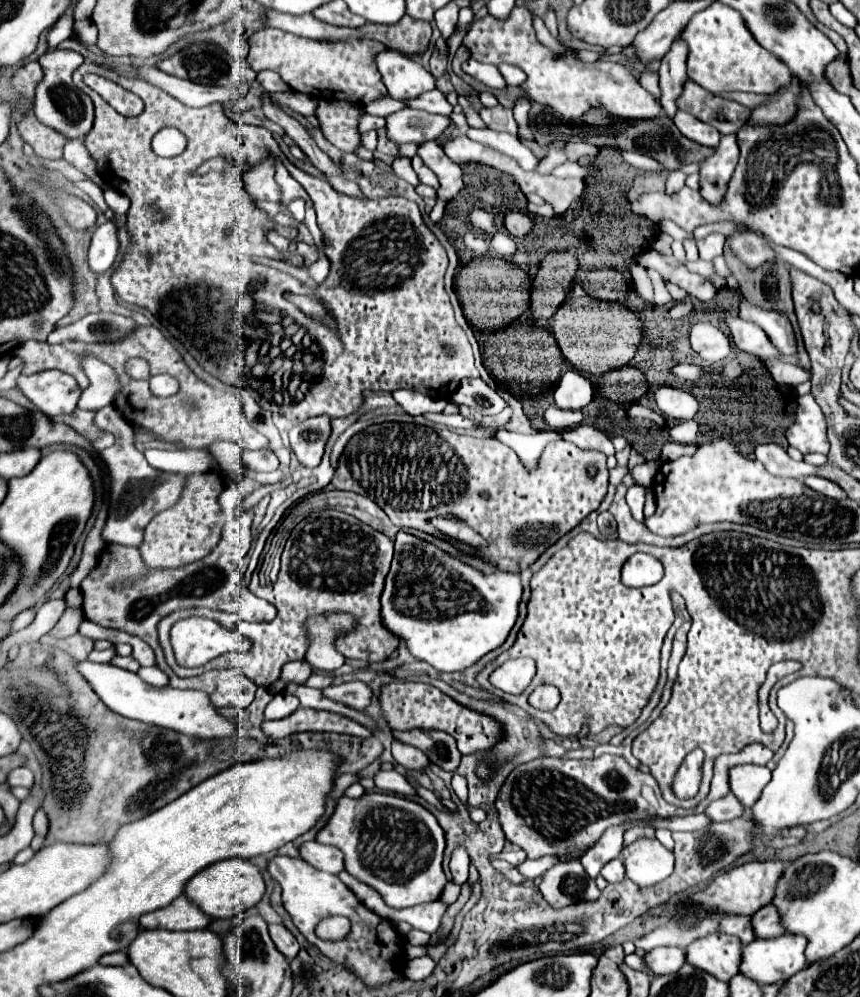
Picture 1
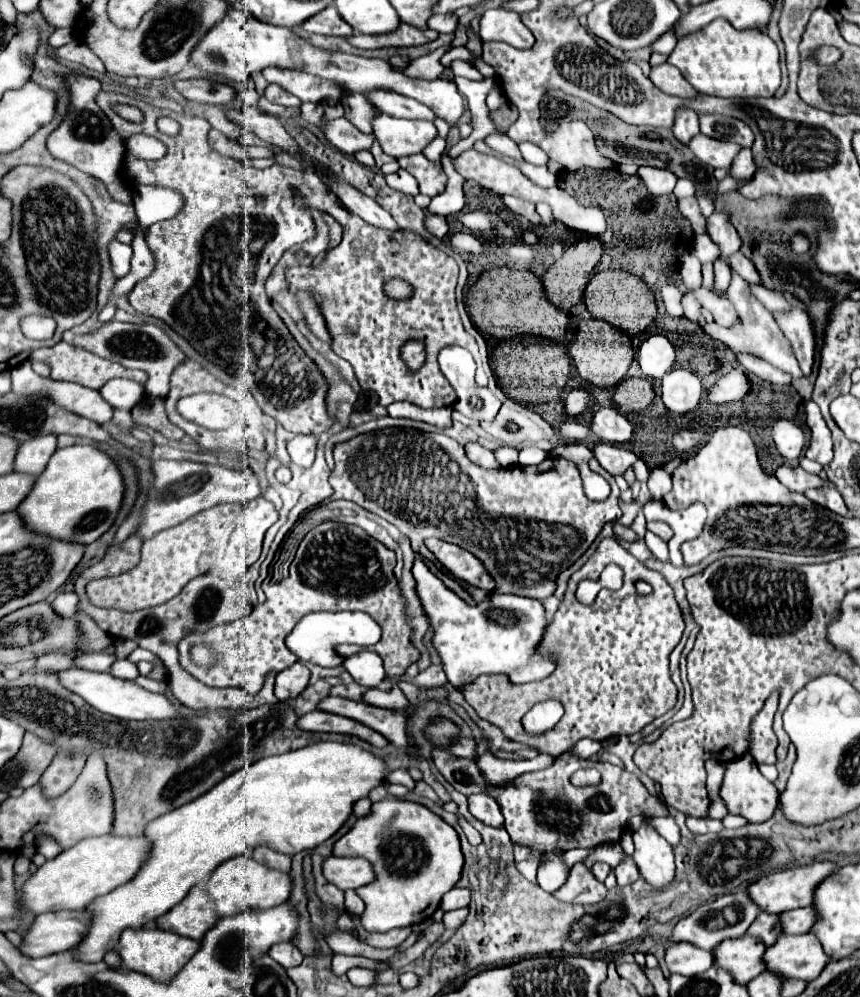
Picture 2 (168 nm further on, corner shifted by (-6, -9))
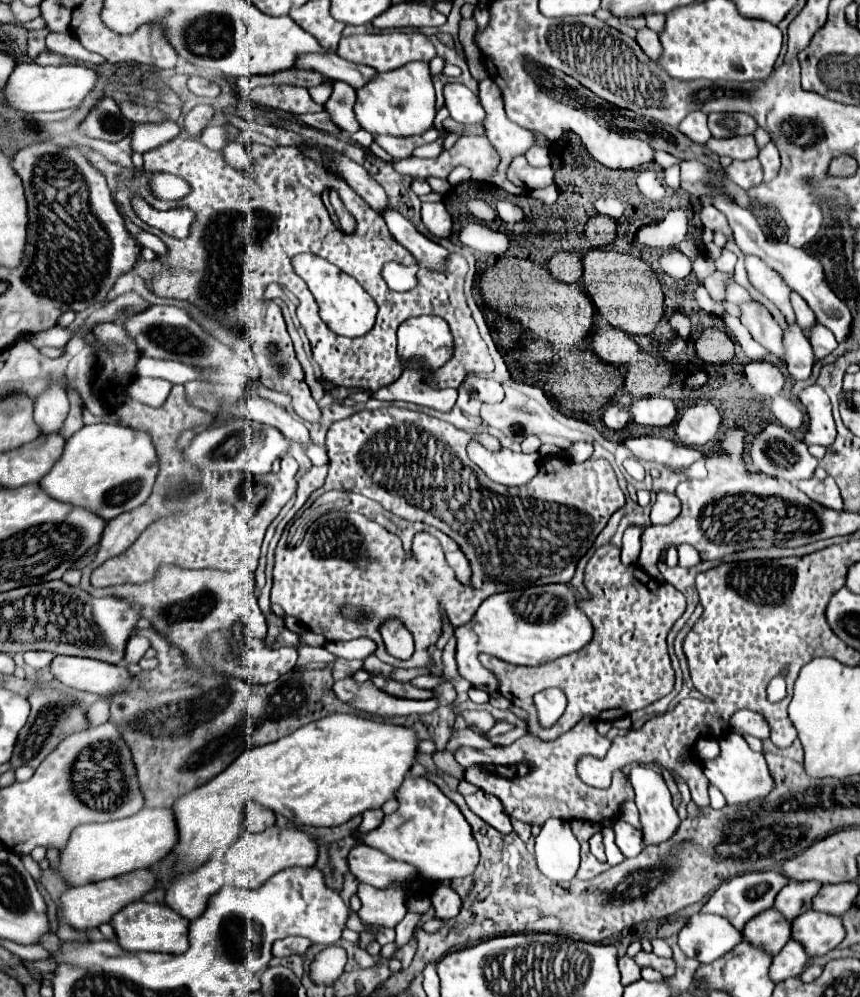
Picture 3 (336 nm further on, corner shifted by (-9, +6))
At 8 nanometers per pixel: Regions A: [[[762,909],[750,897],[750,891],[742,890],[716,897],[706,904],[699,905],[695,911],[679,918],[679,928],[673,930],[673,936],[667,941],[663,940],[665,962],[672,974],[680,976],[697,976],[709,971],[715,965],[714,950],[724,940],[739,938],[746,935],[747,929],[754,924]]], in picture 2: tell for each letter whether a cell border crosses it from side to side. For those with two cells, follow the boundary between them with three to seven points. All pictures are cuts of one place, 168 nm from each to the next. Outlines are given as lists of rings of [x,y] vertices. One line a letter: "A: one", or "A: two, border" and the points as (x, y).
A: two, border (666, 947), (675, 940), (690, 940), (703, 949), (713, 951)

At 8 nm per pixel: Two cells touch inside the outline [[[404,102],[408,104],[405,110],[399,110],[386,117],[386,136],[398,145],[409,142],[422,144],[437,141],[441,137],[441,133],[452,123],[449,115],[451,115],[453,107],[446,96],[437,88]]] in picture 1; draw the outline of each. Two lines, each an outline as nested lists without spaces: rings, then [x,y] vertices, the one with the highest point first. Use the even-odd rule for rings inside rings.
[[[437,88],[425,92],[415,99],[404,102],[408,104],[409,108],[428,111],[428,113],[438,115],[449,116],[453,111],[451,103],[449,103],[446,96]]]
[[[407,107],[386,117],[386,136],[398,145],[433,142],[451,123],[449,116]]]

